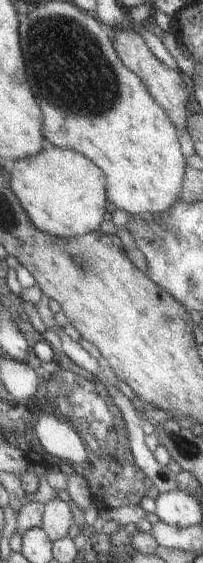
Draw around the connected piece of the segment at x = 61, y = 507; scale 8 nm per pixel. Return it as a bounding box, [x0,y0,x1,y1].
[40,498,74,541]

